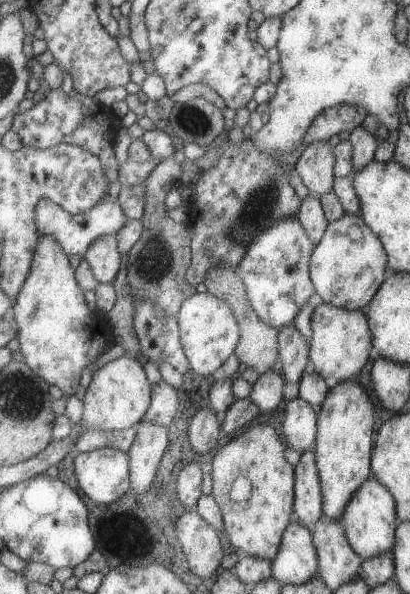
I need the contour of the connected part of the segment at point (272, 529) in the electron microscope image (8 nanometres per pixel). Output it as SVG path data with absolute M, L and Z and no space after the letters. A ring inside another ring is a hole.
M267 423L240 432L215 452L210 476L210 495L219 507L224 534L239 554L270 560L278 549L281 533L293 510L293 467L283 456L285 445Z

